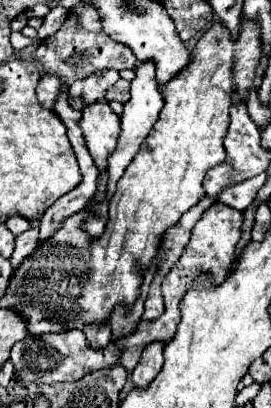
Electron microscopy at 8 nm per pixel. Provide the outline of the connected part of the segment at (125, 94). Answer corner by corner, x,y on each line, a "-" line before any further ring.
120,79
114,87
110,87
110,91
106,91
106,99
108,101
120,101
126,103
130,99
130,83

